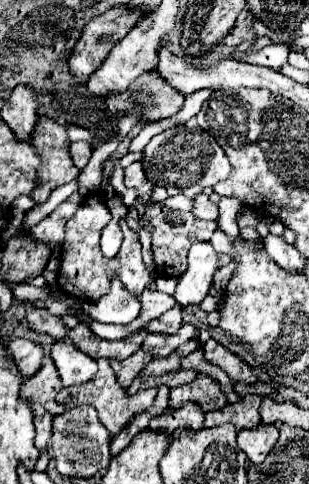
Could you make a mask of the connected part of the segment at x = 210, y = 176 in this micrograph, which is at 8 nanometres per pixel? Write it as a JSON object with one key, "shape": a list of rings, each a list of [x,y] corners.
{"shape":[[[181,124],[155,134],[143,150],[143,170],[153,186],[163,186],[171,196],[185,194],[197,196],[207,186],[215,186],[231,172],[229,160],[221,146],[205,130],[193,124]]]}

